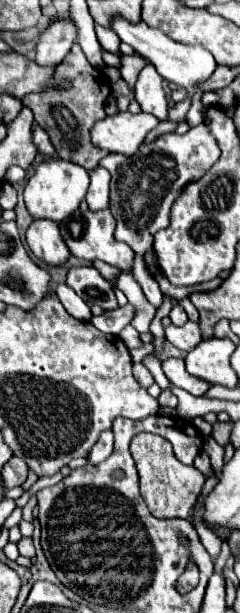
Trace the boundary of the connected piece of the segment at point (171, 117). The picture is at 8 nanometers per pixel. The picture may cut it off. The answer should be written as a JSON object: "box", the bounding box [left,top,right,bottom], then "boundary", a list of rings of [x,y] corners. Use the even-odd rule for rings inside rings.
{"box":[168,95,191,121],"boundary":[[[187,95],[186,98],[177,103],[175,107],[169,109],[168,121],[180,121],[183,120],[190,109],[191,98]]]}

